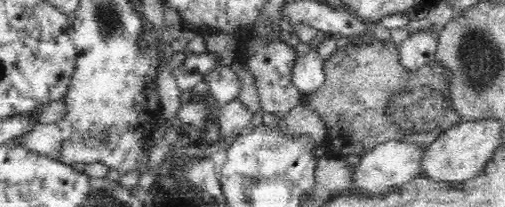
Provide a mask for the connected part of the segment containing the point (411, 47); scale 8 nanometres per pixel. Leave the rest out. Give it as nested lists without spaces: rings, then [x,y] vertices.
[[[431,30],[410,32],[398,45],[399,63],[415,73],[419,68],[436,60],[439,34]]]

